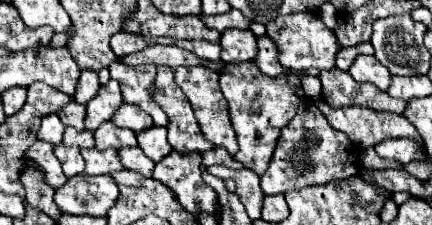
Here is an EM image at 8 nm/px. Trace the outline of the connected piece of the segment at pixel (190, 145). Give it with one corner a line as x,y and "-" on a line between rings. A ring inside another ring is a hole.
158,66
156,74
156,96
154,102
168,116
168,142
176,152
206,152
214,148
196,124
196,116
188,104
188,98
174,82
174,72
170,66
-
164,92
164,94
162,94

